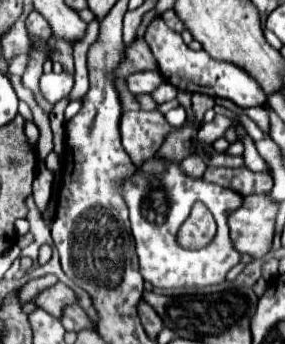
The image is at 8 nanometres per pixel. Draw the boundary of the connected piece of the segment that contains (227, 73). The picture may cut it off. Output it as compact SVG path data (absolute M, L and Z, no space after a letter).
M155 19L153 23L149 23L145 41L149 43L149 47L159 63L159 71L177 89L187 89L191 93L205 93L211 97L223 97L243 109L263 105L267 101L267 95L261 89L261 85L245 69L241 69L233 63L227 63L227 61L217 61L205 49L193 51L191 47L187 47L183 43L183 37L177 31L171 31L163 23L163 19Z

